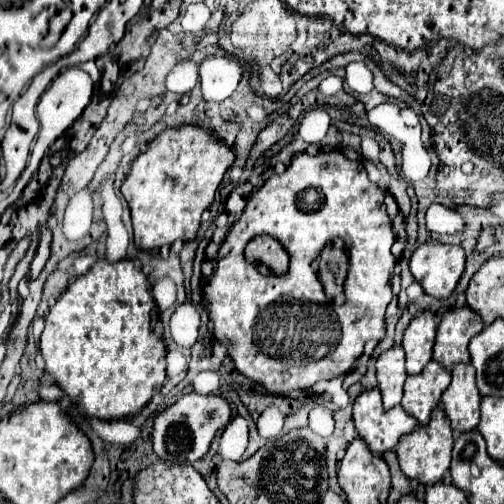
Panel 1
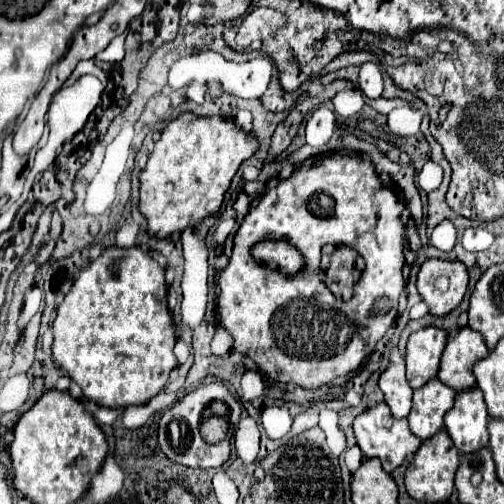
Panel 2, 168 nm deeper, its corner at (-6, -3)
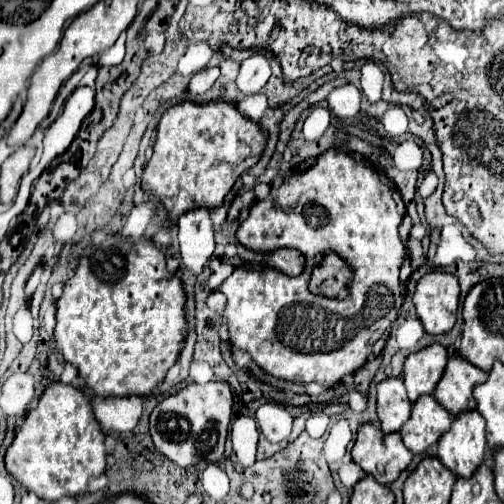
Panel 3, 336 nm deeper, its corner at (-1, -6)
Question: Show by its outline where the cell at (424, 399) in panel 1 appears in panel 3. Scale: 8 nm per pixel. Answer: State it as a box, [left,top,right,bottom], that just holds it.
[400,396,452,454]

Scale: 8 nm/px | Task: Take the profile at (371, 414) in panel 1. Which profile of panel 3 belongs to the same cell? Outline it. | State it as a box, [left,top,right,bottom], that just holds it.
[352,424,414,486]

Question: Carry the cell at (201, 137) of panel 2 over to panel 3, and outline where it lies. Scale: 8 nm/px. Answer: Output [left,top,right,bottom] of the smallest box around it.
[142,100,266,220]

